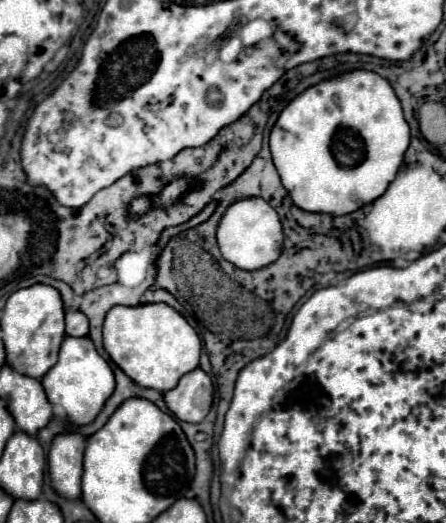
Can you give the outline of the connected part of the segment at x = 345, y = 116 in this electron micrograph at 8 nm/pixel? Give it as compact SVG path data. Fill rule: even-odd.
M364 69L348 71L338 79L308 87L286 105L270 133L272 159L294 205L308 213L326 215L348 215L376 201L394 181L408 145L410 127L396 93L384 77Z

